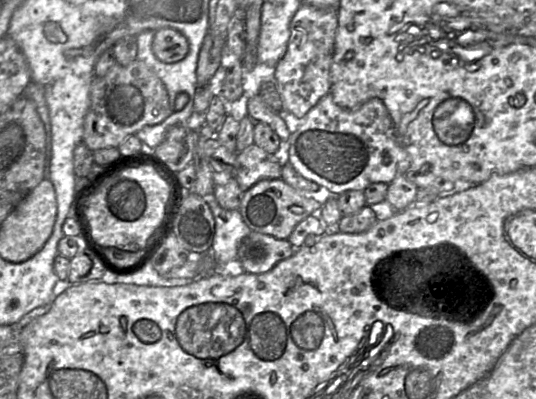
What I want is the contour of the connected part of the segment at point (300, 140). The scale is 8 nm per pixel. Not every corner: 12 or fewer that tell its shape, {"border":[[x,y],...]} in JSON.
{"border":[[330,92],[290,135],[288,162],[334,196],[410,170],[379,98]]}

